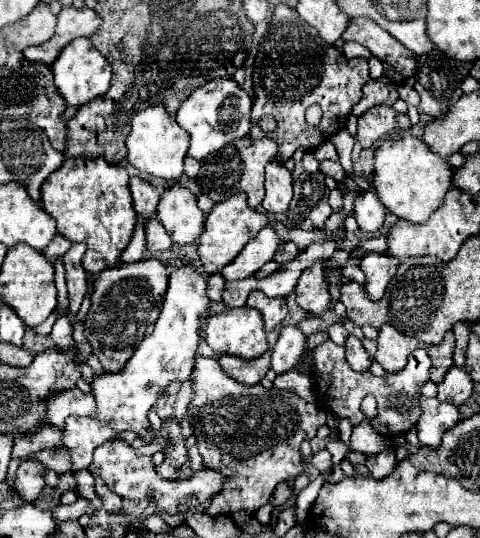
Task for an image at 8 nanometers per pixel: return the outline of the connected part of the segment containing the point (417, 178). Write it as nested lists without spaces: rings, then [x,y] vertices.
[[[406,134],[404,138],[388,138],[382,140],[374,154],[374,172],[372,182],[380,202],[386,206],[388,212],[396,214],[400,220],[408,220],[414,224],[422,224],[446,196],[452,180],[452,168],[448,166],[446,158],[430,152],[426,142]]]

